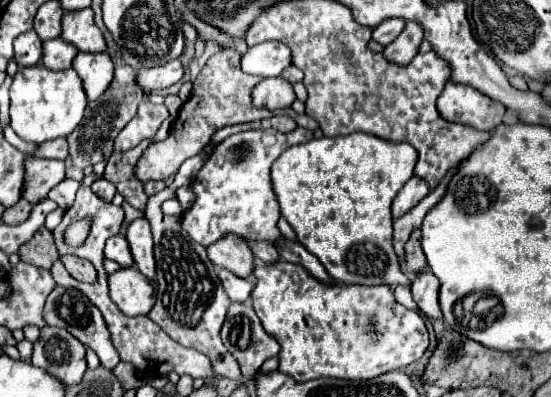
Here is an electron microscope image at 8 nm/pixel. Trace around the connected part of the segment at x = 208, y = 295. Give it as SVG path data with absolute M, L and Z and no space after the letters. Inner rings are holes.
M212 145L204 149L206 153L200 153L196 157L190 157L182 163L180 171L176 173L174 181L160 193L150 197L150 203L146 207L146 219L152 227L154 237L154 257L156 257L156 303L150 309L148 317L158 323L174 341L178 341L184 347L192 347L206 357L210 357L214 371L228 377L228 379L240 379L240 365L238 361L224 349L220 341L220 327L224 323L226 311L230 307L230 297L226 297L226 291L222 289L222 283L218 279L218 273L214 265L208 261L206 247L198 245L182 227L180 217L170 217L160 211L162 201L174 197L176 189L184 183L192 183L198 169L204 165L208 155L212 153Z

